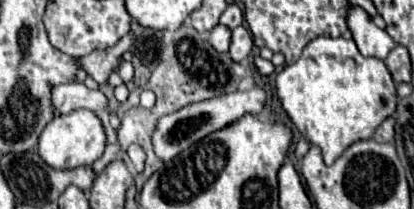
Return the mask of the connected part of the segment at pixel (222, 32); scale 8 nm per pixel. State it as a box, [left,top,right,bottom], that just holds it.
[209,24,231,52]

